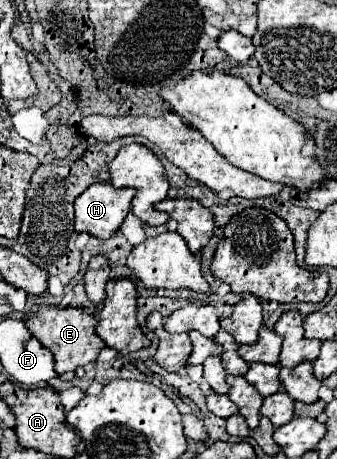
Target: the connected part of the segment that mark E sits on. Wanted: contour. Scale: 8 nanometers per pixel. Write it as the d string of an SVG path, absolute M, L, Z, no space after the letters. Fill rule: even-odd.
M41 306L33 318L25 318L29 332L53 352L55 372L75 372L79 366L95 362L99 352L105 348L105 342L97 336L97 320L91 314L85 314L81 308L59 308L59 306Z

